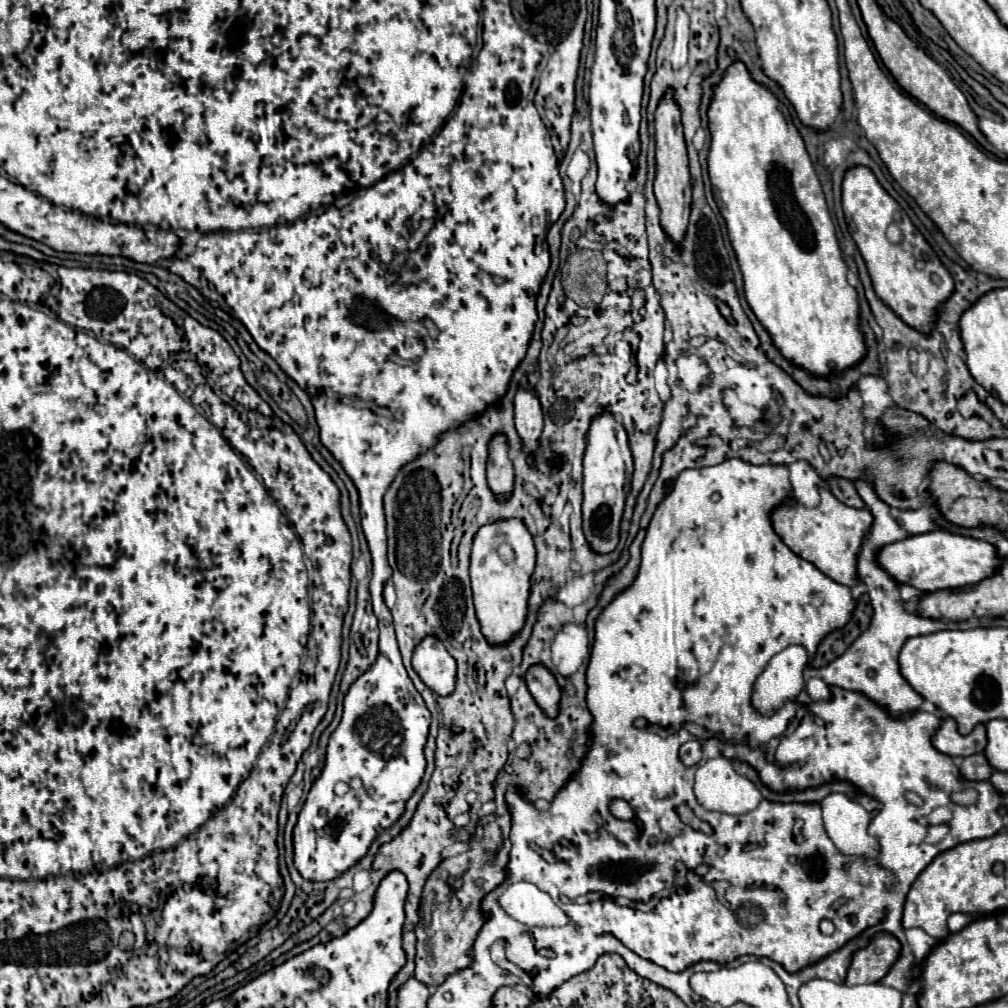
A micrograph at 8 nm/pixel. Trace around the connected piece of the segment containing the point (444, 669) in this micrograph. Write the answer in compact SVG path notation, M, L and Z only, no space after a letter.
M426 635L414 649L412 667L438 695L450 695L456 681L456 661L434 635Z

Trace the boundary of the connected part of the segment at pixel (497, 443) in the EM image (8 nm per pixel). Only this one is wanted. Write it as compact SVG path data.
M496 433L488 445L488 485L496 493L498 499L506 499L514 485L514 471L510 461L510 447L506 443L504 433Z

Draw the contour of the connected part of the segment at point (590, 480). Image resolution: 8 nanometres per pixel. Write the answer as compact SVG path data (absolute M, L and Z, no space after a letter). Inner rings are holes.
M602 411L590 421L586 433L586 453L584 453L584 533L590 545L598 553L608 553L618 543L618 525L624 509L626 495L630 493L632 479L632 451L628 445L628 433L622 423L610 413Z

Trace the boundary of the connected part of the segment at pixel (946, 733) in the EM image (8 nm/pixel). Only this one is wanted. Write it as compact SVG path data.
M946 717L938 729L938 733L932 737L934 747L950 757L968 757L974 753L982 753L986 747L986 729L984 725L976 725L970 735L960 735L956 721L952 717Z

